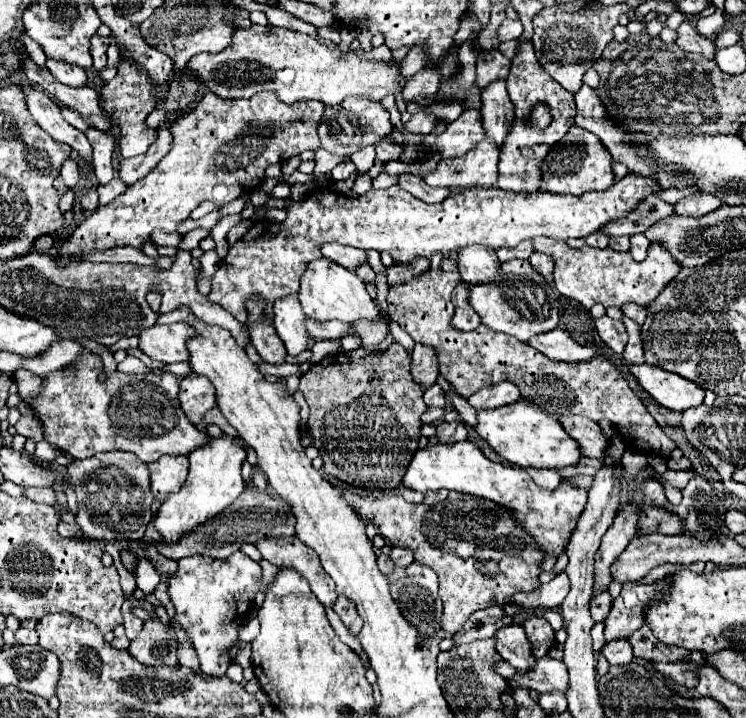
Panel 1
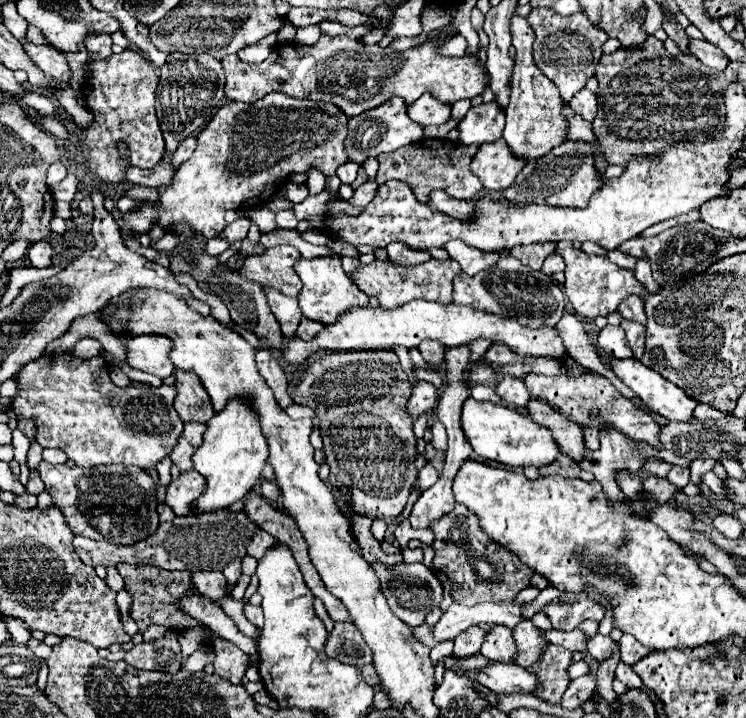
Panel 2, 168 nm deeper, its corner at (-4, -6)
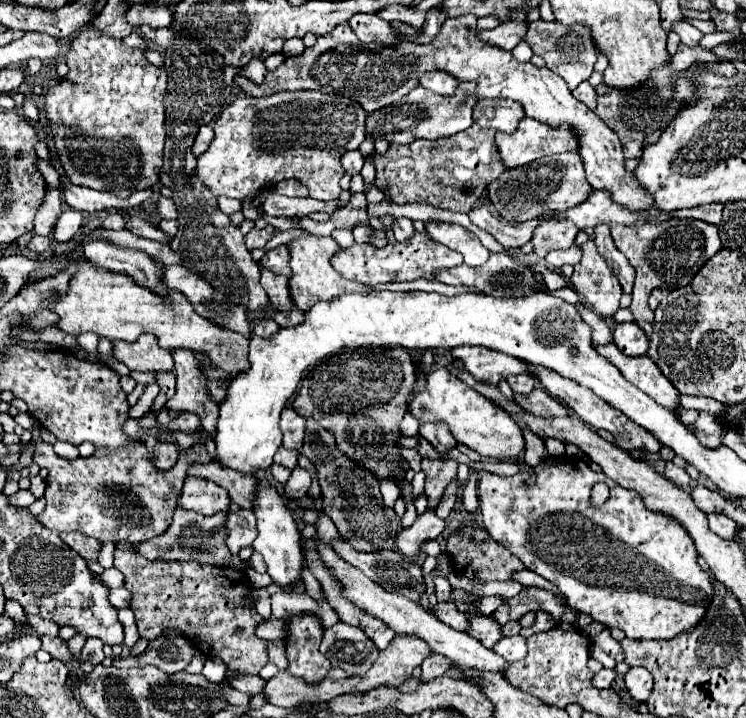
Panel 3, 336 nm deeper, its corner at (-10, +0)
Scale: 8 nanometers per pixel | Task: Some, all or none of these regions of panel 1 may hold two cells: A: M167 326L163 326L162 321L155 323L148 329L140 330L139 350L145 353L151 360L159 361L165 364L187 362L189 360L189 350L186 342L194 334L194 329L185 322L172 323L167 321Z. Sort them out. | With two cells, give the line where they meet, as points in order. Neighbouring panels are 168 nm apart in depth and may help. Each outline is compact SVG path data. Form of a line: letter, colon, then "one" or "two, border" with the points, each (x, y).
A: one

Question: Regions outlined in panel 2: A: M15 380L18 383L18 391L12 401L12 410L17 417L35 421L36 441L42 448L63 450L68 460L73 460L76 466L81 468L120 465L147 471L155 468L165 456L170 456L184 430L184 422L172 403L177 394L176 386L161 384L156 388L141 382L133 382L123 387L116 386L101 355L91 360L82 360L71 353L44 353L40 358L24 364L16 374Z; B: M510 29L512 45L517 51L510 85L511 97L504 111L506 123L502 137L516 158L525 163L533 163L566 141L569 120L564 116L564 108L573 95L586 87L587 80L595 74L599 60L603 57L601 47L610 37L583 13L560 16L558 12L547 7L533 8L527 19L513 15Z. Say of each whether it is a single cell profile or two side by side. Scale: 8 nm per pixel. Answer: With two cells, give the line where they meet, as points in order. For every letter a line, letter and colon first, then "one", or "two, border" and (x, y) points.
A: one
B: two, border (526, 19), (534, 32), (531, 46), (534, 63), (556, 87), (566, 103)

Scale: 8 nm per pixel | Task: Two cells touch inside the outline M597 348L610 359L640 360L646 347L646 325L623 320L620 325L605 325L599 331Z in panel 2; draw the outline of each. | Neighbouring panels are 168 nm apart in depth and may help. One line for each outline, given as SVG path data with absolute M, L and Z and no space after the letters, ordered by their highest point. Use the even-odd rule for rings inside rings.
M623 320L620 324L625 331L626 339L633 351L634 359L640 360L646 347L646 325L641 325L631 320Z
M605 325L599 331L597 348L610 359L627 359L633 357L633 351L626 339L625 331L621 325Z

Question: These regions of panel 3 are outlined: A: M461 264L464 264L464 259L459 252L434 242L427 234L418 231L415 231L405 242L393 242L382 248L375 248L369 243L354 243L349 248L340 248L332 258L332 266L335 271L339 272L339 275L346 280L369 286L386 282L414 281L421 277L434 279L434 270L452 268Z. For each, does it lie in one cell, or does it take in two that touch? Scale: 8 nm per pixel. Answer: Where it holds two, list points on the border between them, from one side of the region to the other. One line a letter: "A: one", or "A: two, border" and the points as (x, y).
A: one

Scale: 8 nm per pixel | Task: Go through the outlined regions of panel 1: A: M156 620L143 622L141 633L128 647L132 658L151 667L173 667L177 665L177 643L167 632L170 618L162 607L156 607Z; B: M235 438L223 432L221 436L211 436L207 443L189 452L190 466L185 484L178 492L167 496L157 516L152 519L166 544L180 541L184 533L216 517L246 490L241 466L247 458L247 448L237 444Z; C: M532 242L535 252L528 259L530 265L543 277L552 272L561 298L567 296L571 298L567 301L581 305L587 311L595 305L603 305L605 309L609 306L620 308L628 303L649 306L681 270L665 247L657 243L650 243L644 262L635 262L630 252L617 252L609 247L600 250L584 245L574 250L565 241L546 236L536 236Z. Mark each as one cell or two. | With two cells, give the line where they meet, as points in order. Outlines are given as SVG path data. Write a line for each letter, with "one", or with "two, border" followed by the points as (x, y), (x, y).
A: one
B: one
C: two, border (535, 251), (541, 251), (553, 260), (552, 271)

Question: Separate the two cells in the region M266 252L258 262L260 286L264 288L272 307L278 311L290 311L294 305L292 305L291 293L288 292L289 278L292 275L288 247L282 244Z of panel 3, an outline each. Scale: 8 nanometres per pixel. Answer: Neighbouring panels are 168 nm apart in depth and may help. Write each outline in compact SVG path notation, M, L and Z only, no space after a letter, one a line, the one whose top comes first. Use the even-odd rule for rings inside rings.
M285 244L277 246L271 250L266 250L265 256L259 260L258 265L260 267L265 267L267 270L274 272L280 276L285 276L285 278L290 278L292 275L291 267L289 267L289 262L291 256L288 254L288 247Z
M260 267L259 283L264 288L272 307L275 307L278 311L290 311L294 308L291 293L288 292L288 278L274 274L265 267Z

